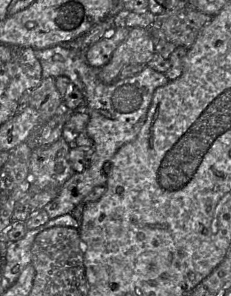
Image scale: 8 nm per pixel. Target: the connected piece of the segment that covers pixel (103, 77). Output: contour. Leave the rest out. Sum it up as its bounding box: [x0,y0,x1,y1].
[98,27,156,84]

